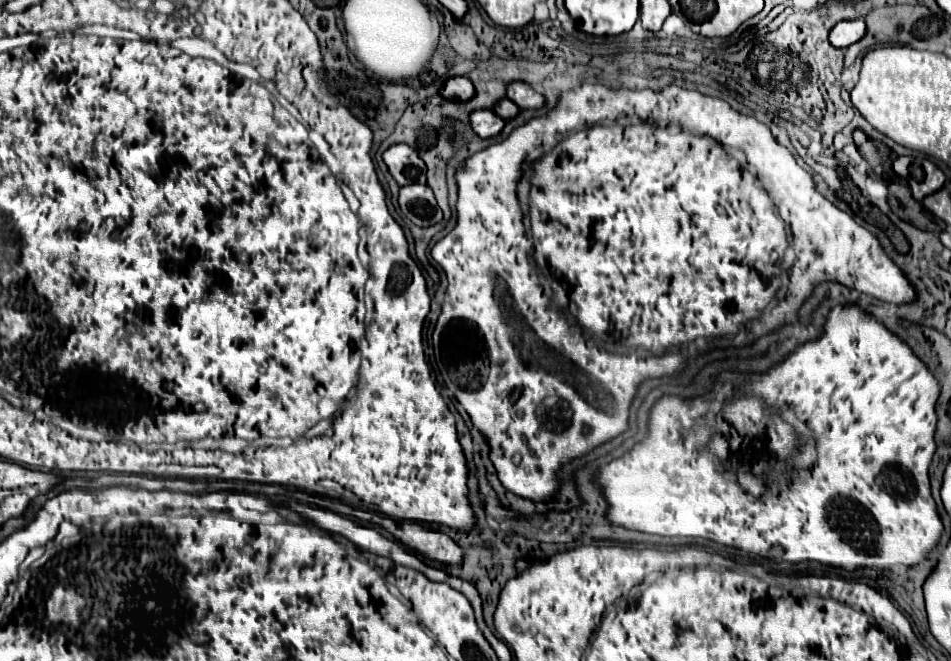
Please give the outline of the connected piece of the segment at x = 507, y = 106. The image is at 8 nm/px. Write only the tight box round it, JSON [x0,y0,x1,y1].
[493,97,519,119]

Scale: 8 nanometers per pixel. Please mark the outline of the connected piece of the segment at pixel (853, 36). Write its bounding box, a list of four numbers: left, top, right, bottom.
[829,19,865,49]

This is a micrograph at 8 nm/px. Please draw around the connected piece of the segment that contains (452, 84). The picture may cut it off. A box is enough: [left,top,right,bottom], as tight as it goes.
[439,77,473,101]

